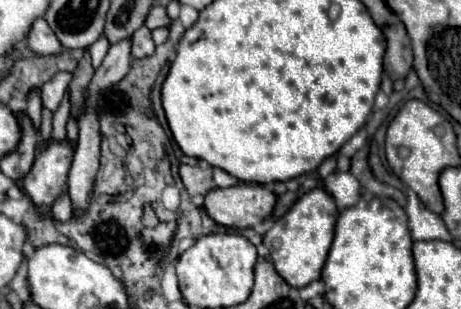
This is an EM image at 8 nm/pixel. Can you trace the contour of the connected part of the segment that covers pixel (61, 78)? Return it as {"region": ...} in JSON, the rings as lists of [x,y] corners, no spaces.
{"region":[[[57,72],[49,82],[45,82],[41,86],[41,100],[43,100],[45,108],[49,108],[51,112],[55,112],[59,108],[65,88],[71,82],[71,76],[73,76],[71,72]]]}

